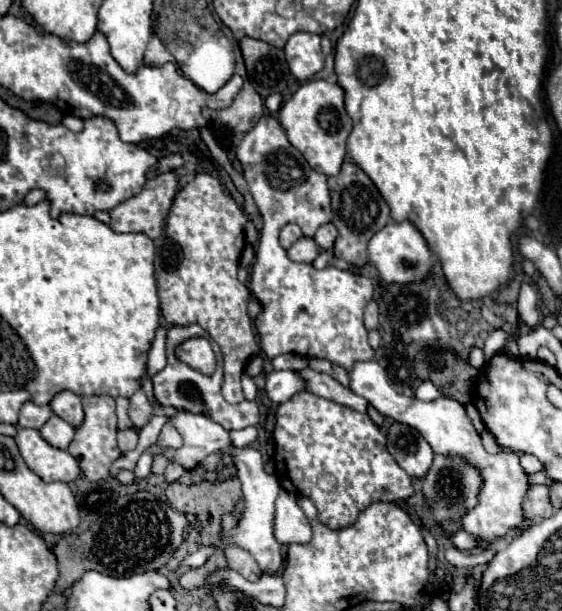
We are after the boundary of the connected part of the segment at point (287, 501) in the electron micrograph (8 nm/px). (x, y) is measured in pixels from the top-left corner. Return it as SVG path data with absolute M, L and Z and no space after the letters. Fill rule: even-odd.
M280 491L276 499L276 515L274 515L274 535L280 543L308 543L312 537L310 523L304 511L296 503L296 495L288 491Z

